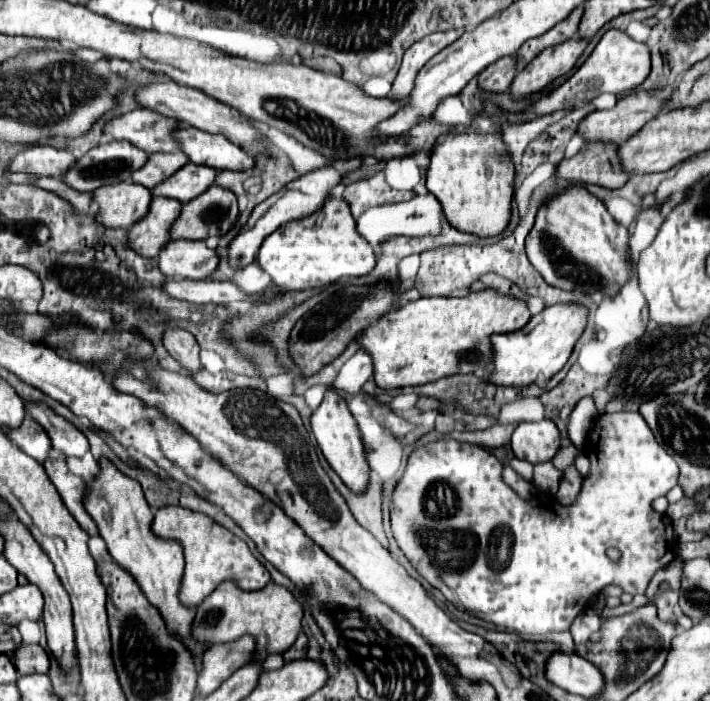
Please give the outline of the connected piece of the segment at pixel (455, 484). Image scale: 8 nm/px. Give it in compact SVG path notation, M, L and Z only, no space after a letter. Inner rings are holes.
M624 411L624 413L602 413L598 415L594 429L592 429L589 437L588 449L594 449L590 453L590 471L582 481L582 489L578 493L578 497L574 499L574 503L570 505L560 505L556 497L552 495L536 495L532 499L522 499L516 491L512 491L504 479L502 479L502 469L504 465L482 445L474 445L474 443L462 443L452 439L450 435L430 441L426 445L414 447L414 451L408 457L408 465L404 475L400 477L400 481L396 483L392 497L390 497L390 525L392 525L392 535L398 543L398 547L402 549L402 553L408 557L408 561L412 563L414 569L418 569L418 573L430 583L434 585L438 591L442 591L442 595L456 607L476 615L482 621L494 623L498 629L506 629L512 633L520 633L524 637L530 635L548 635L548 633L564 633L570 629L572 621L584 611L586 603L590 603L592 597L596 597L606 585L614 583L620 585L626 593L630 595L638 595L644 593L652 575L670 565L676 559L676 539L674 539L674 531L672 531L672 523L670 529L666 527L666 521L660 513L656 513L652 509L652 501L658 497L664 497L676 483L678 483L678 465L676 461L668 455L668 451L656 441L652 429L648 429L648 423L644 421L644 417L640 417L638 411ZM608 547L616 547L622 551L622 559L620 563L612 563L606 557L606 549Z

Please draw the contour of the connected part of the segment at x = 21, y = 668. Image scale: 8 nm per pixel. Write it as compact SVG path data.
M22 643L14 651L14 665L20 675L28 673L46 673L50 667L50 655L40 645Z

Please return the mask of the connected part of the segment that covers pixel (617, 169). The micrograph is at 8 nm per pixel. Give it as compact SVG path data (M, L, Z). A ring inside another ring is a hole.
M602 143L584 145L572 159L562 159L562 163L556 167L556 177L570 183L618 189L628 181L630 175L622 171L616 149L616 145Z

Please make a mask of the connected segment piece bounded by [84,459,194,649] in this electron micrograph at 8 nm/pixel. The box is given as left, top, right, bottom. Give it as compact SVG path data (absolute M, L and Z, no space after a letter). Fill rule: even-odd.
M102 459L100 469L102 471L96 477L94 489L84 499L86 511L96 521L100 537L104 535L104 543L112 559L140 583L148 601L152 601L152 605L156 605L162 611L164 619L168 621L168 629L172 629L172 633L182 637L184 643L192 649L188 639L190 639L190 625L194 619L194 611L180 605L178 601L178 587L184 571L182 547L176 541L162 541L152 533L150 529L152 509L148 507L138 481L122 475L106 459Z

